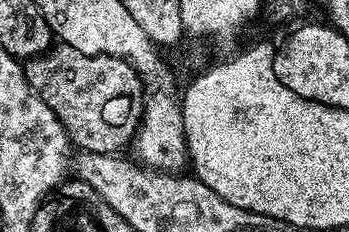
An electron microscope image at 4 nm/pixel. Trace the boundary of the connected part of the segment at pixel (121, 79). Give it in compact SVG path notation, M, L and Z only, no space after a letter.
M59 42L49 51L30 57L23 70L32 90L60 119L72 145L80 144L83 152L115 154L134 141L143 118L137 101L144 87L129 61L116 56L90 56Z

